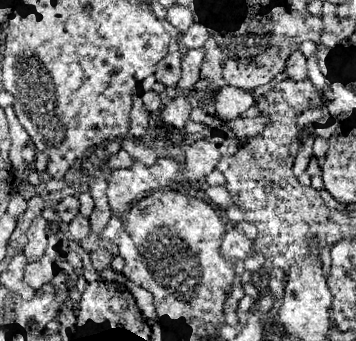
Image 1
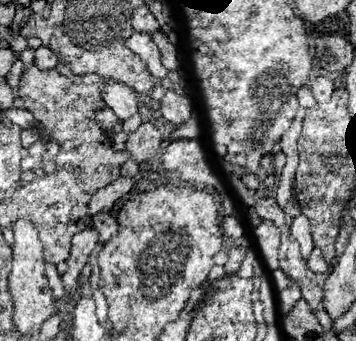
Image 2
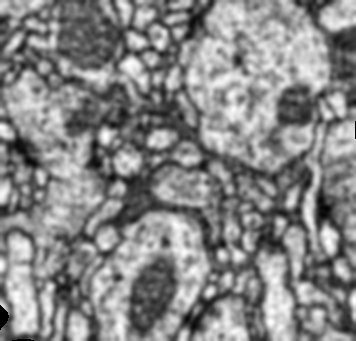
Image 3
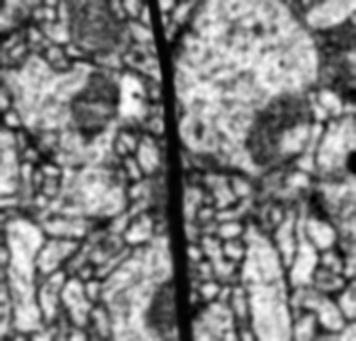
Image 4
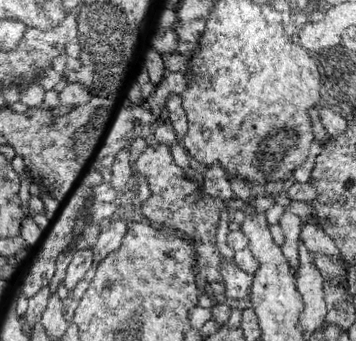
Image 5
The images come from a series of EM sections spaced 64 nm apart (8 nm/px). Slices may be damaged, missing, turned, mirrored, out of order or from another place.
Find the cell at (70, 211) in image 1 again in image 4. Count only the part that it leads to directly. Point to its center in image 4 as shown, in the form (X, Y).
(227, 231)

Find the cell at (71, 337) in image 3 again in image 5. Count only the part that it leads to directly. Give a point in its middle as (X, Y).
(55, 327)

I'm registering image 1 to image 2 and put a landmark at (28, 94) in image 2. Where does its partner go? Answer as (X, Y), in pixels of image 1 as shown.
(316, 98)

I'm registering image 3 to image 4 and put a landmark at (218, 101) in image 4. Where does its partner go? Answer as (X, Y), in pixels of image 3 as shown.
(236, 97)

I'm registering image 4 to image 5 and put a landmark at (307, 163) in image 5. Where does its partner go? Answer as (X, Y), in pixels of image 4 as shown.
(307, 144)

